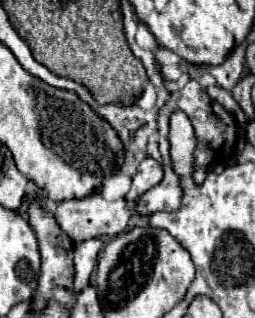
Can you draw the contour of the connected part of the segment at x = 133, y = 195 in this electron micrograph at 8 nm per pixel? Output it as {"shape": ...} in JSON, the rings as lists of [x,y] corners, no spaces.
{"shape":[[[145,157],[145,159],[139,163],[137,173],[133,175],[133,183],[131,183],[131,189],[129,189],[129,193],[125,195],[125,199],[127,199],[127,201],[137,199],[139,195],[143,195],[143,193],[149,191],[151,187],[155,187],[161,179],[163,179],[163,169],[161,169],[161,165],[159,165],[153,157]]]}

